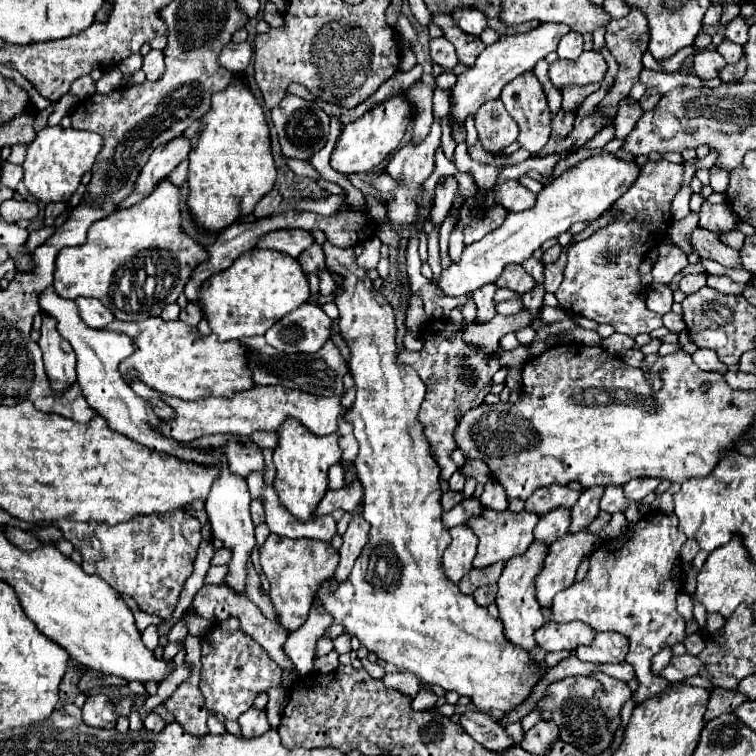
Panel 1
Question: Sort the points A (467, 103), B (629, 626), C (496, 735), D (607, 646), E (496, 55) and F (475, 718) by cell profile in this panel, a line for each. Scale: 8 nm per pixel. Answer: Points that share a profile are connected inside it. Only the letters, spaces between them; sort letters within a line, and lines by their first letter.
A E
B
C F
D

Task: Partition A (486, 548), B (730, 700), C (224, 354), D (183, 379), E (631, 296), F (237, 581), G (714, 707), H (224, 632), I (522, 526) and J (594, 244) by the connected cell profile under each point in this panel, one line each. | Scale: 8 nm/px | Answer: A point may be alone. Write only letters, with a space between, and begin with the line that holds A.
A I
B G
C D
E J
F
H

